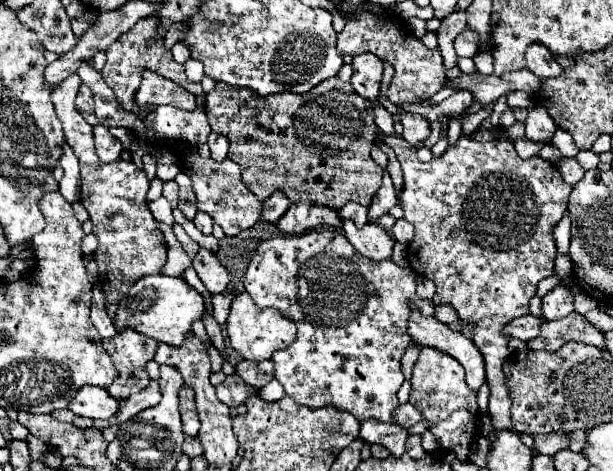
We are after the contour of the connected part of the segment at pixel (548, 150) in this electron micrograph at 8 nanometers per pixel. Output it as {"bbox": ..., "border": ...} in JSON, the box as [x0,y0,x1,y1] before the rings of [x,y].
{"bbox":[537,144,563,163],"border":[[[552,144],[544,145],[544,147],[539,151],[537,156],[552,163],[556,163],[563,157],[560,151]]]}

